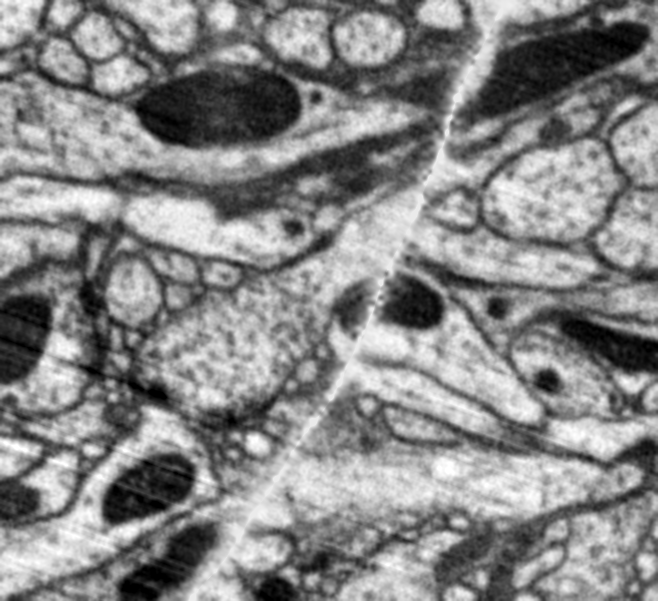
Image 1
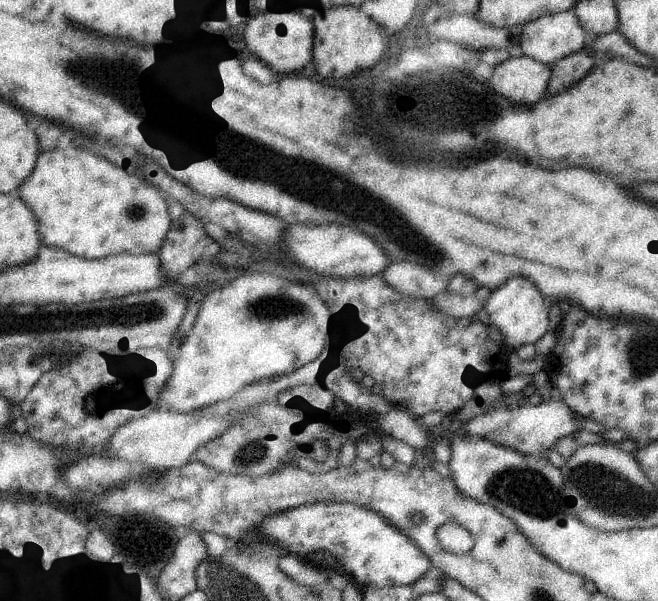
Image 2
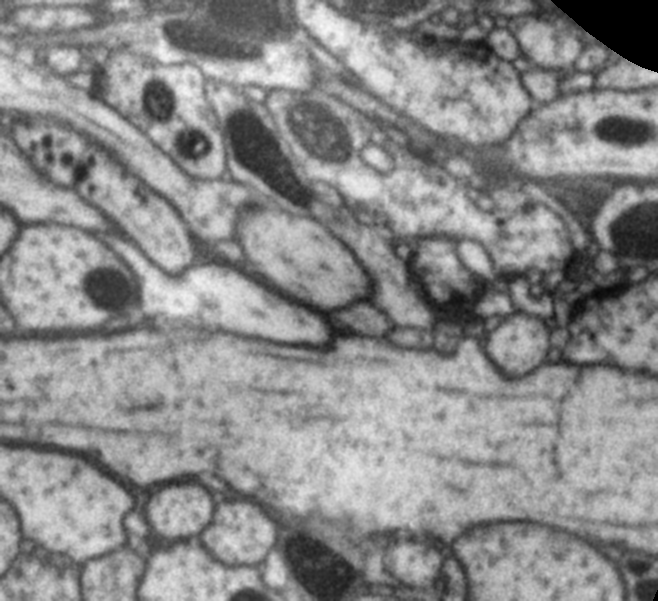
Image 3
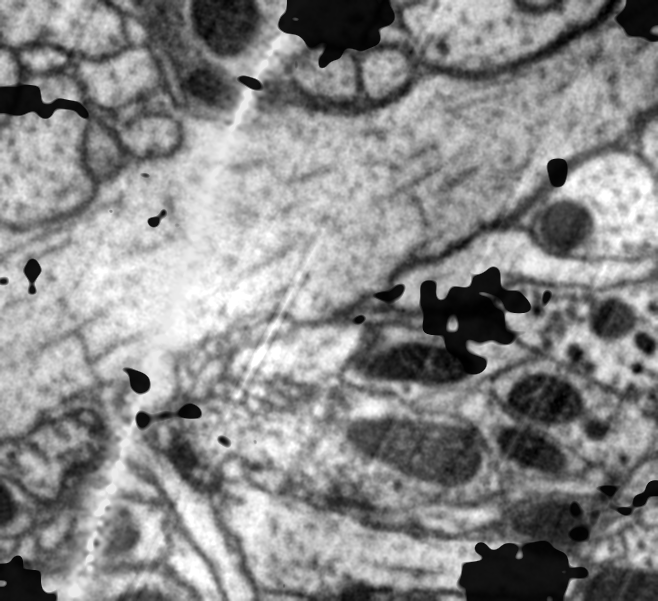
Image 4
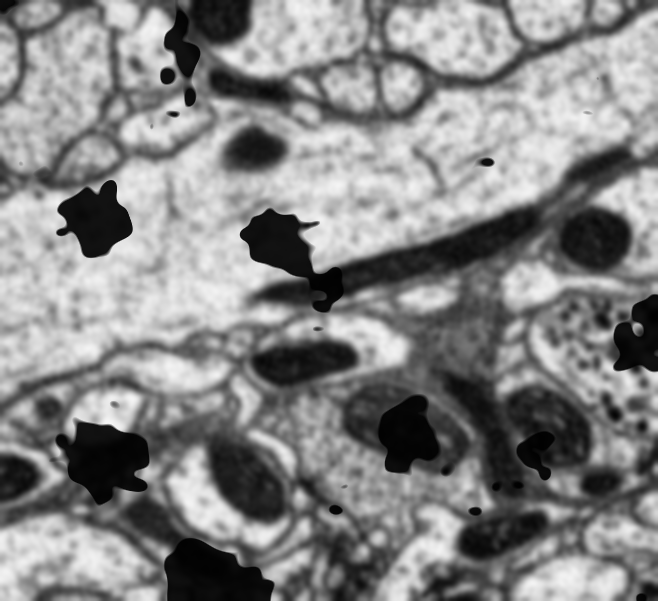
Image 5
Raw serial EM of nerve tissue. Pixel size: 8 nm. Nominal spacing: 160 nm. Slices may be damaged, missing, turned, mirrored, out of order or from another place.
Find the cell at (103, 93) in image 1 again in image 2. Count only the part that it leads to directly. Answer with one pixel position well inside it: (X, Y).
(524, 81)

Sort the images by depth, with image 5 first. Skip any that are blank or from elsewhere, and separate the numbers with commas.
5, 4, 3, 2, 1

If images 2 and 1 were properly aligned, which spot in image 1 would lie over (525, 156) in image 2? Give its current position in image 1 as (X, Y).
(128, 163)

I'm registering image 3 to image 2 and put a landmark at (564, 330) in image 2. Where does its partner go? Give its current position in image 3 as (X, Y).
(557, 369)

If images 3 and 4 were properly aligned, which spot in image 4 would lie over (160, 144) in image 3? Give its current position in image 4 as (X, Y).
(561, 376)

